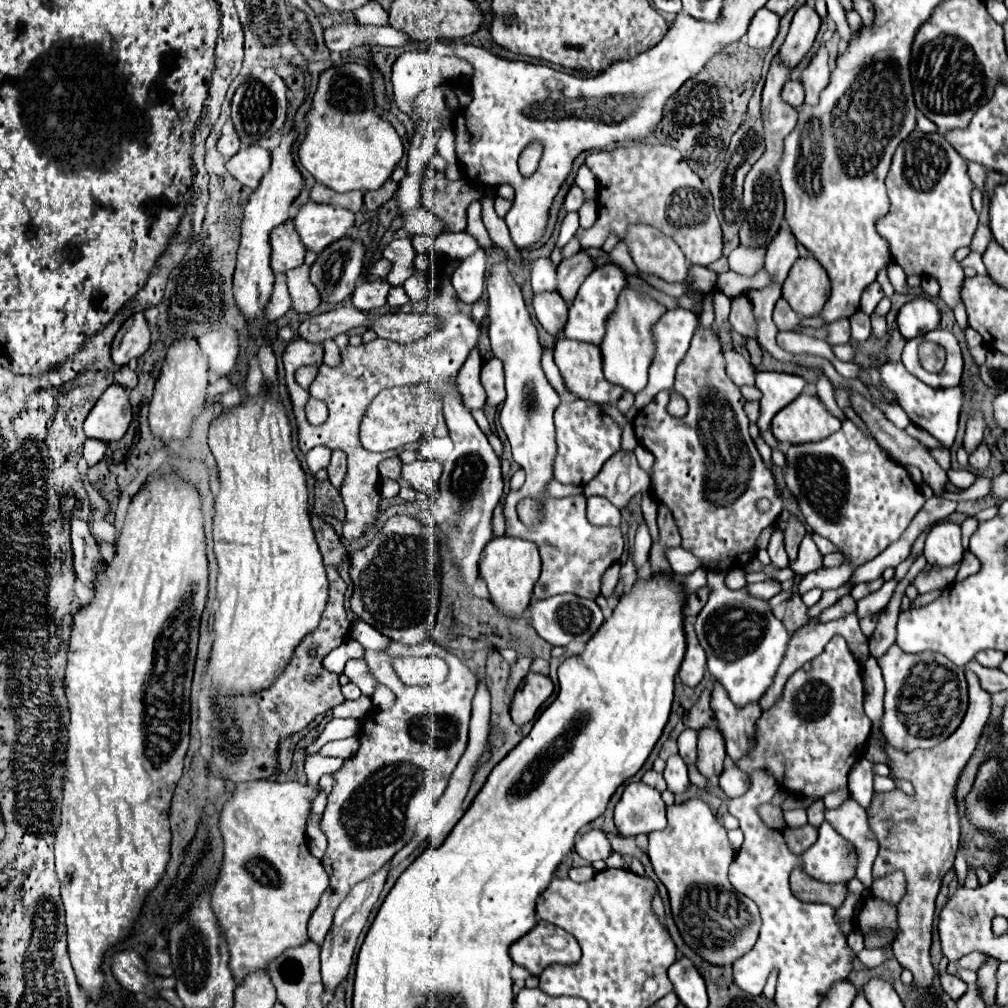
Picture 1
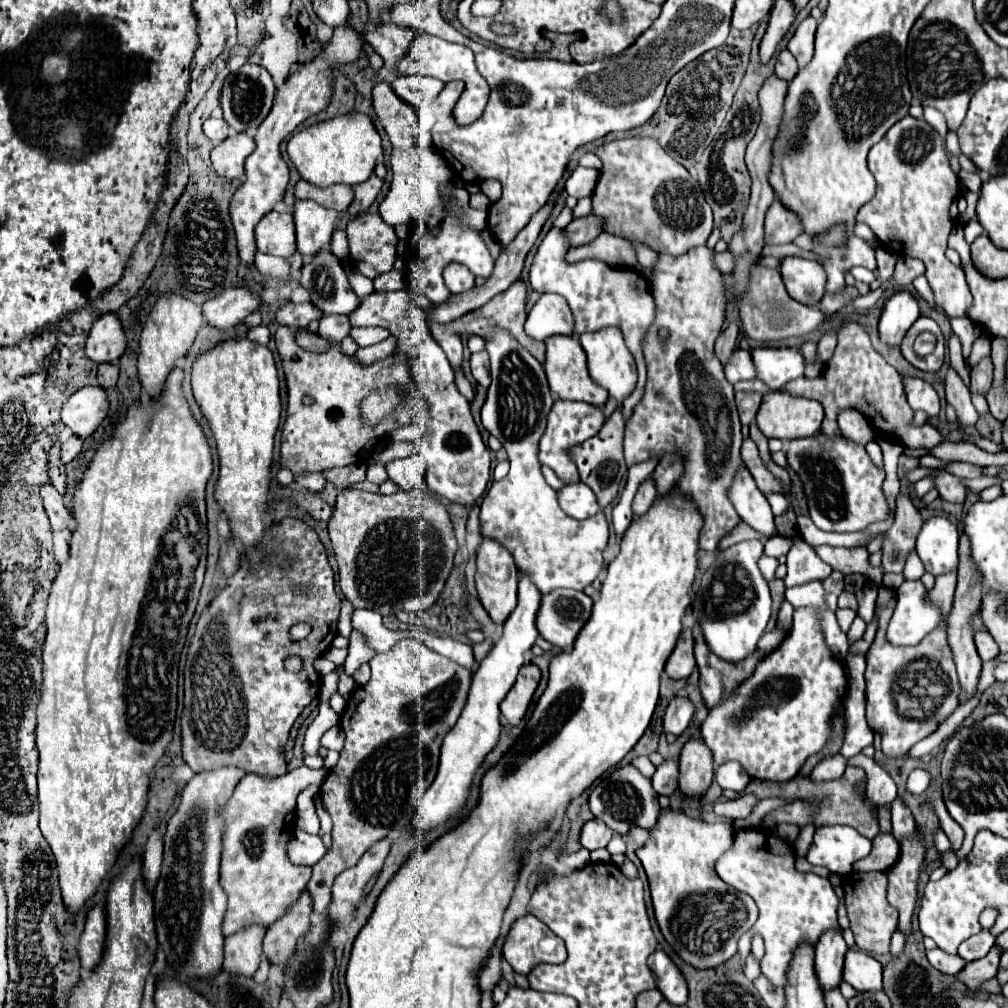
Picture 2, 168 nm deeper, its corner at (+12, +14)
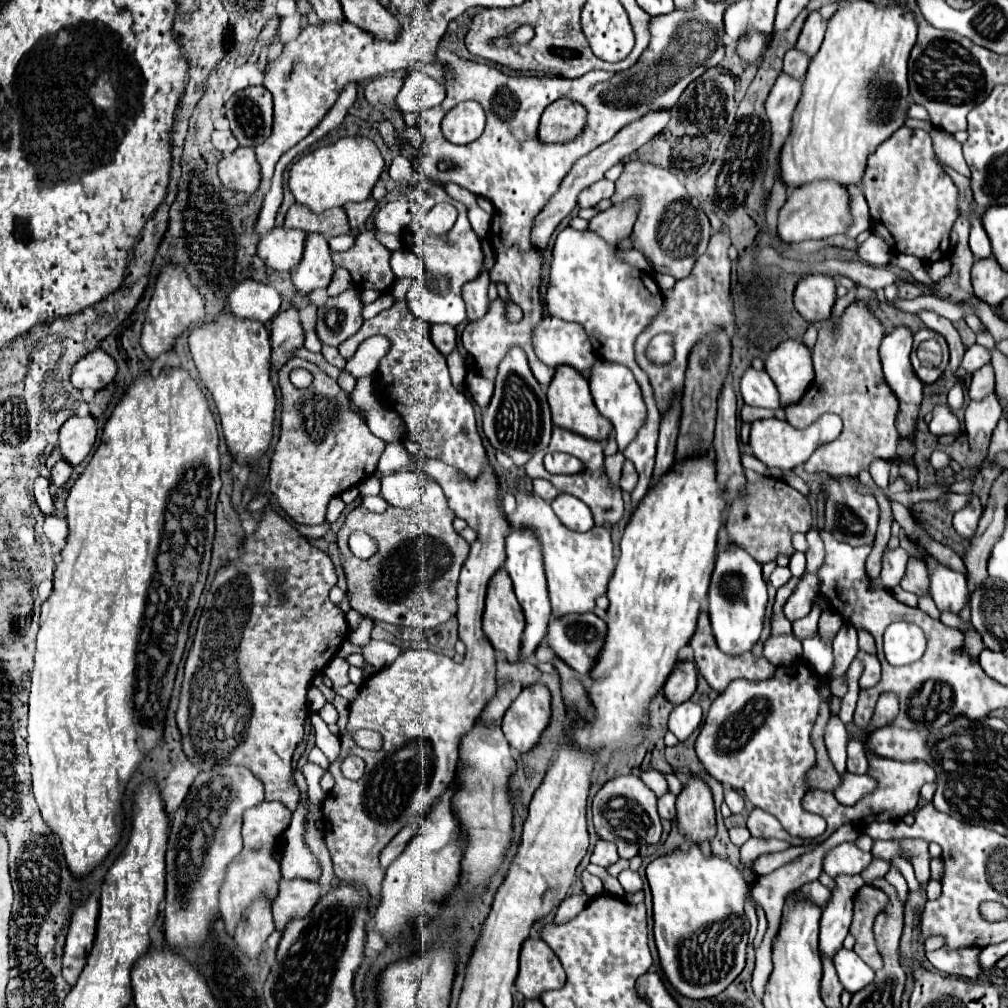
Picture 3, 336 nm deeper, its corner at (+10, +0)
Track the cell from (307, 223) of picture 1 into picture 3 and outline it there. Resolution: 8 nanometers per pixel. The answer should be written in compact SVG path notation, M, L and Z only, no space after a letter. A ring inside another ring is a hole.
M308 233L300 265L292 271L292 283L298 293L306 295L316 287L328 287L334 273L332 251L328 239L318 233Z

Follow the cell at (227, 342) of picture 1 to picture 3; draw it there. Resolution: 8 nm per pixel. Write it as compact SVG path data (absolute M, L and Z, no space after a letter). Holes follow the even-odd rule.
M242 281L228 295L228 313L236 319L254 319L258 323L270 321L280 309L280 295L274 287L256 281Z

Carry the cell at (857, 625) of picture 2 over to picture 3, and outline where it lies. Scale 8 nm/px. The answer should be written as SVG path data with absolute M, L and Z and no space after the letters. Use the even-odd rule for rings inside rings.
M862 649L858 651L856 659L860 659L862 665L864 665L864 671L862 671L862 677L860 677L860 689L874 687L880 681L880 661L876 659L876 655L864 653Z

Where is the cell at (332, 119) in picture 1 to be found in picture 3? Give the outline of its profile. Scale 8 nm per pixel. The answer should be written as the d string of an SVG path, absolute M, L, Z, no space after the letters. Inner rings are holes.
M360 135L344 137L332 145L320 147L300 157L290 167L288 185L298 203L310 207L314 213L322 213L332 207L342 207L350 201L368 199L382 169L384 169L384 159L372 139Z

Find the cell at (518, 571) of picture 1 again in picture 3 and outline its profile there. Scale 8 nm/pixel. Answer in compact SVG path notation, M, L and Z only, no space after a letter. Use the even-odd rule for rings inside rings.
M504 569L496 571L488 583L482 625L492 647L506 653L508 661L518 661L524 615L516 601L512 579Z

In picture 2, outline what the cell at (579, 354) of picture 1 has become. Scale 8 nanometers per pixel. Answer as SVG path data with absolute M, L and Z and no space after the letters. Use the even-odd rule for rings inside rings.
M556 335L550 337L546 341L546 377L550 383L552 393L558 399L568 399L568 401L584 401L596 407L604 407L608 393L604 393L604 389L600 389L590 377L588 377L588 369L586 369L586 353L580 347L580 341L576 337L564 337L564 335Z

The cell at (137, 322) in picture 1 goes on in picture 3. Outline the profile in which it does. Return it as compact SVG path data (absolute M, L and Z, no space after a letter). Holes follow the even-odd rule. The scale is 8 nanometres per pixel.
M94 349L84 359L80 359L72 369L72 383L78 389L102 389L110 385L116 377L116 361L104 349Z

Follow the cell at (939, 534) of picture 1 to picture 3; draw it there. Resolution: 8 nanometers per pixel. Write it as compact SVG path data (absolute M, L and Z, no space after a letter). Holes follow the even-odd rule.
M924 553L924 563L928 567L928 577L930 577L930 595L940 611L952 611L960 613L968 599L968 589L966 589L966 577L962 571L954 571L948 565L940 563L934 559L934 555Z

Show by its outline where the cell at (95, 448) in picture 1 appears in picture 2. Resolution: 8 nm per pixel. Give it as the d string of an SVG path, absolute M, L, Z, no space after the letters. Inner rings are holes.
M72 435L68 441L62 443L60 449L60 461L62 463L70 463L72 459L76 459L76 455L82 451L82 439L78 439L76 435Z

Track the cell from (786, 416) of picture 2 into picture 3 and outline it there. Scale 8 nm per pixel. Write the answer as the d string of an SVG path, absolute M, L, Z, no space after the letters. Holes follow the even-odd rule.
M824 413L822 419L814 421L810 427L806 429L796 429L792 427L788 421L780 421L776 417L770 419L758 419L752 423L752 433L750 433L750 447L752 453L768 467L778 467L782 471L794 469L798 465L804 465L808 461L808 457L814 453L816 447L836 439L842 431L842 419L834 413Z

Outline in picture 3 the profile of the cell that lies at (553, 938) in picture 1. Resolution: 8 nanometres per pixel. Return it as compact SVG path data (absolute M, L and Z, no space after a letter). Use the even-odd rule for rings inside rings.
M526 939L520 951L520 971L516 989L526 999L538 999L548 989L560 989L566 983L566 973L560 959L542 939Z

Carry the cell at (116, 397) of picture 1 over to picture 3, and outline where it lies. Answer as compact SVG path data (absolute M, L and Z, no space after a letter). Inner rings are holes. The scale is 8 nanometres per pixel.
M72 415L60 427L62 457L72 465L78 465L92 451L96 435L98 435L98 429L96 429L96 419L92 415L86 415L86 417Z

